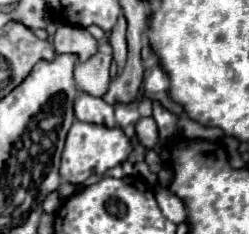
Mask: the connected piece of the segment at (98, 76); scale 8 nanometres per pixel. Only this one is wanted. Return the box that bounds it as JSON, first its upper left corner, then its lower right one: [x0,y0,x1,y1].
[74,52,112,98]

